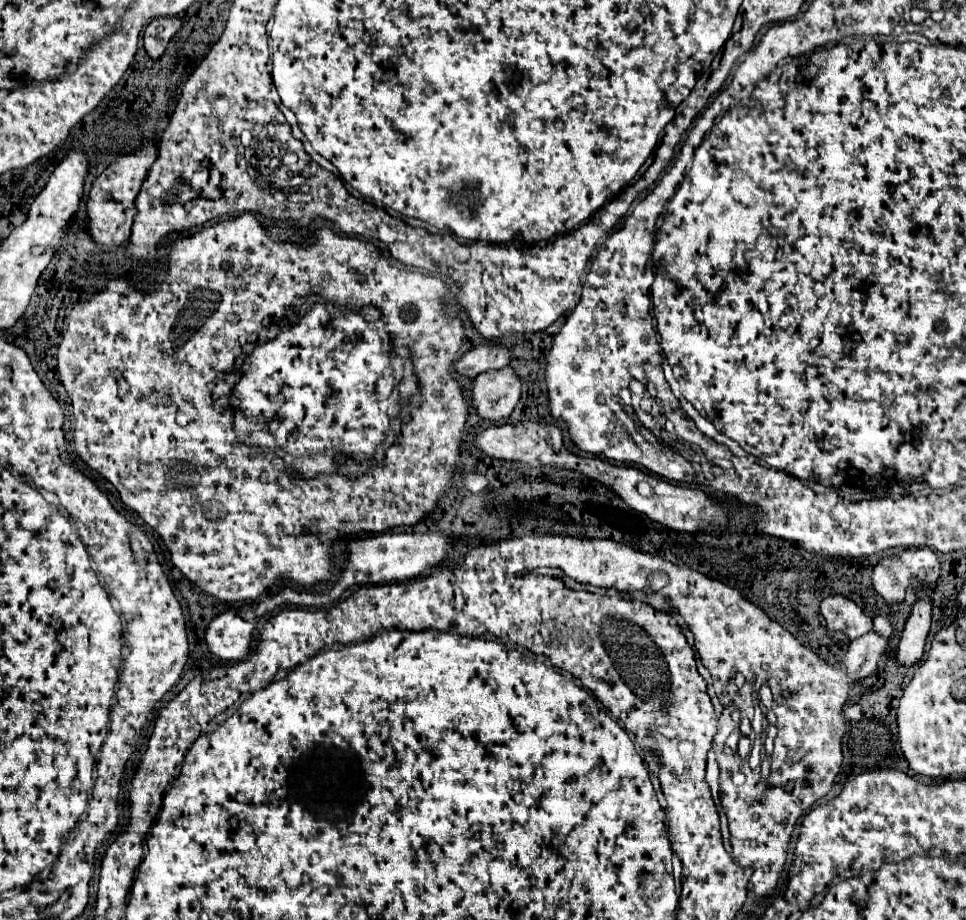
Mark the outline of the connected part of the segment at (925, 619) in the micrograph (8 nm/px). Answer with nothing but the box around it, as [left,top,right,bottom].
[896,596,934,666]

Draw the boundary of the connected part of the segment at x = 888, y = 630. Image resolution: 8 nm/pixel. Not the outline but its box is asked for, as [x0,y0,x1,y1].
[874,616,892,636]

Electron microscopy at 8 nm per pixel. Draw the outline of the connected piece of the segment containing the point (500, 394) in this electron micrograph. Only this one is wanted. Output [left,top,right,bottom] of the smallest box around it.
[472,366,522,420]

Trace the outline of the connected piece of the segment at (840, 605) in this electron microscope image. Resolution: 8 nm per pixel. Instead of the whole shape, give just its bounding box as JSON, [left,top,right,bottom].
[820,596,870,640]

